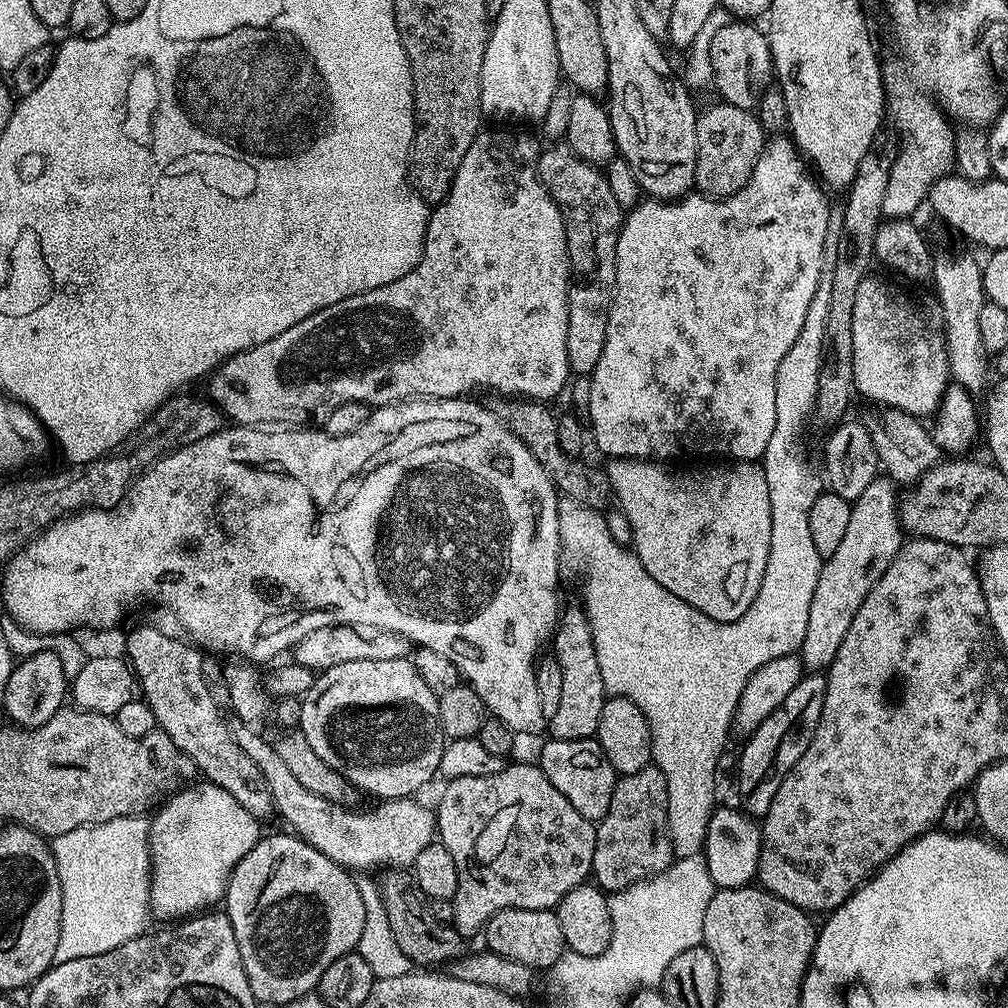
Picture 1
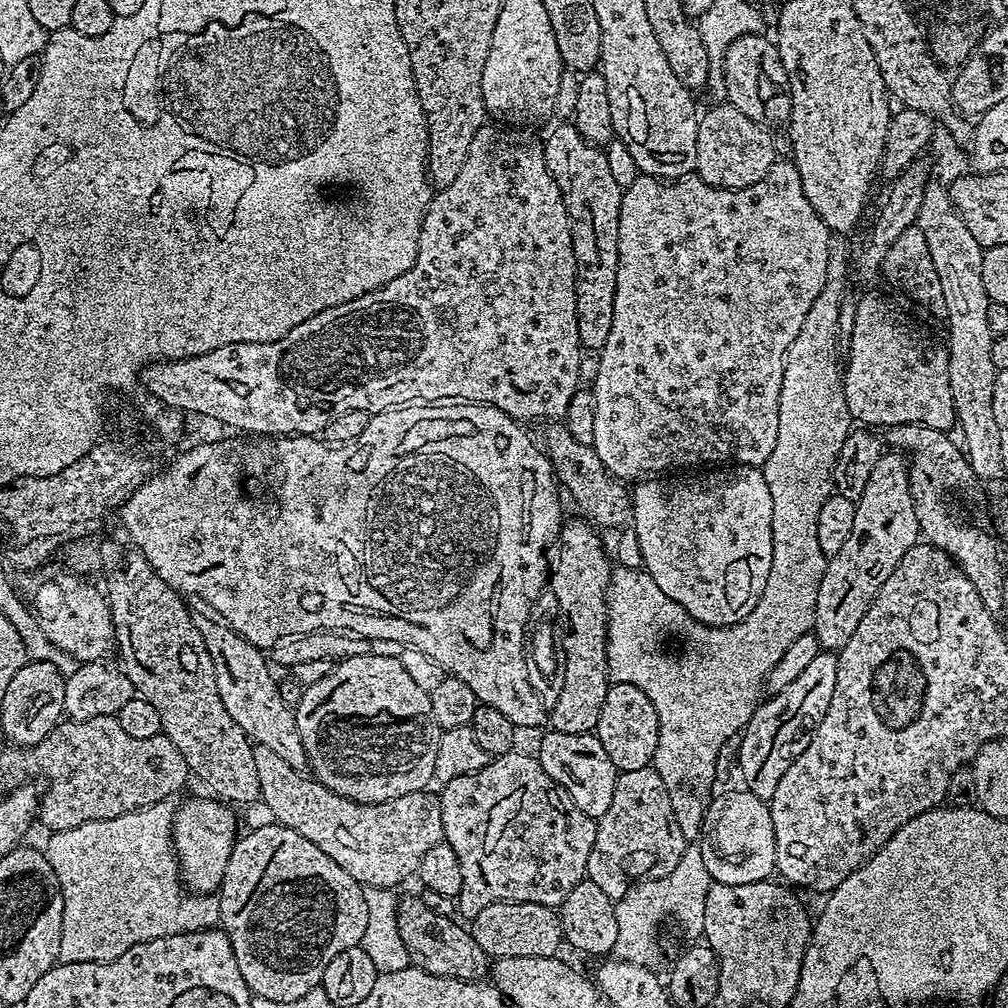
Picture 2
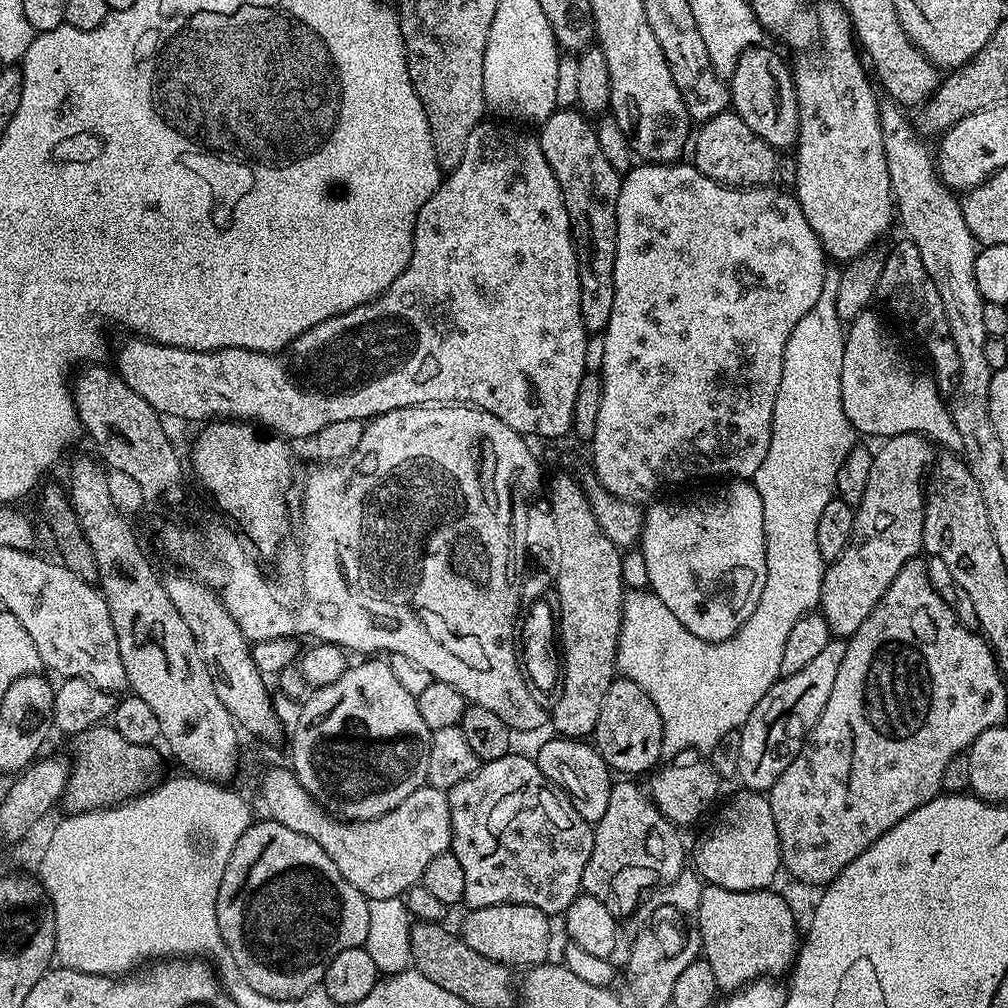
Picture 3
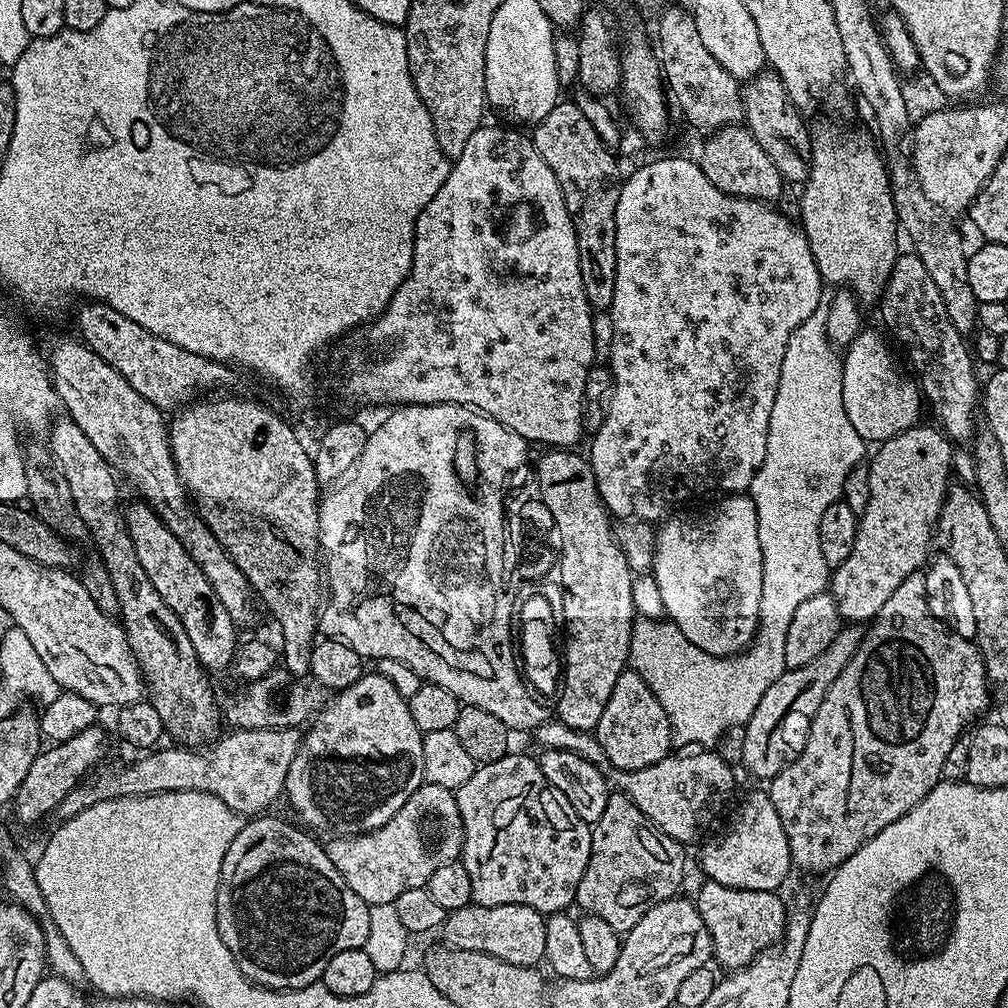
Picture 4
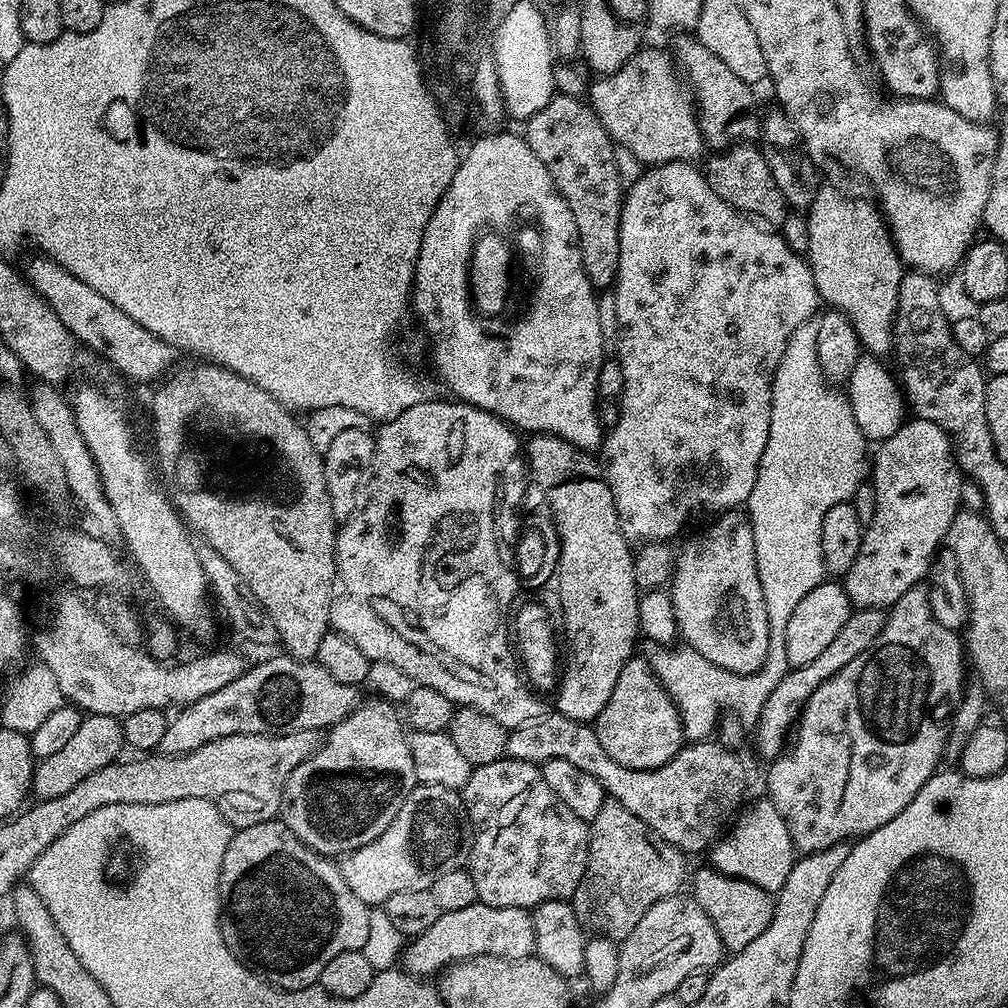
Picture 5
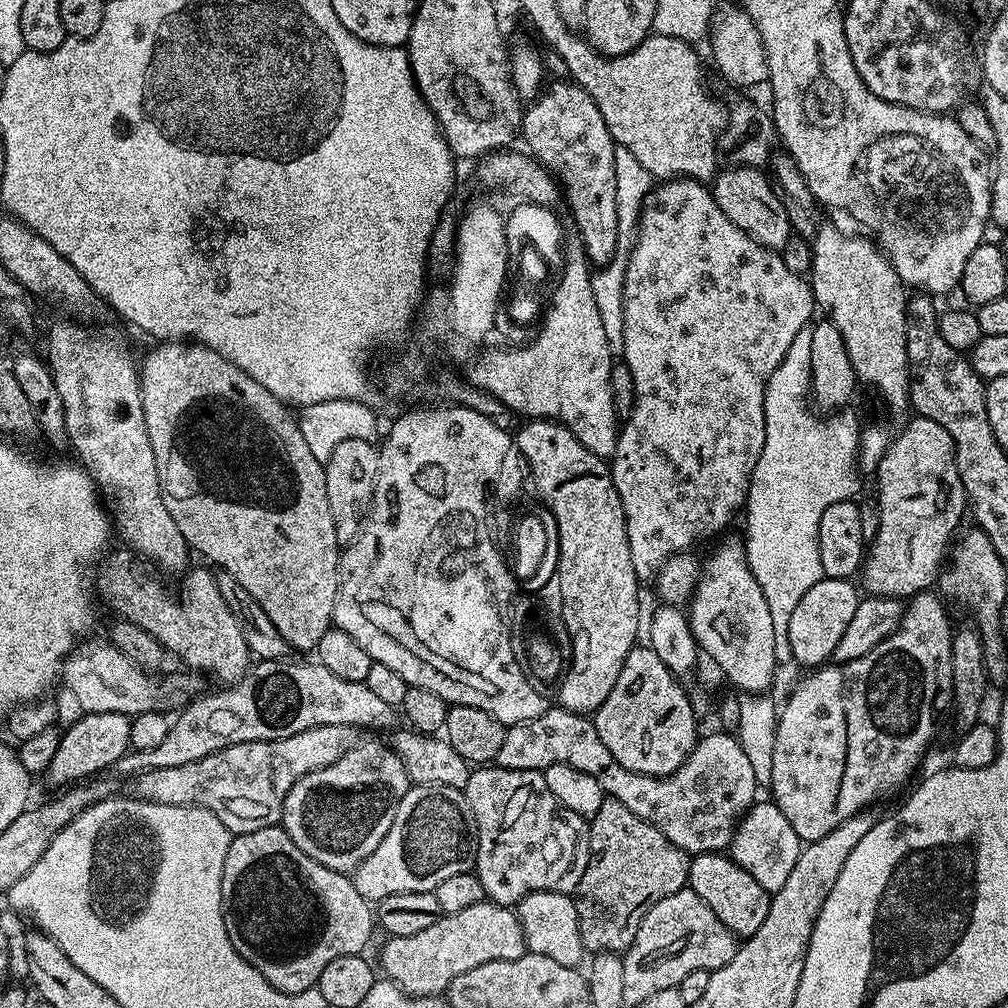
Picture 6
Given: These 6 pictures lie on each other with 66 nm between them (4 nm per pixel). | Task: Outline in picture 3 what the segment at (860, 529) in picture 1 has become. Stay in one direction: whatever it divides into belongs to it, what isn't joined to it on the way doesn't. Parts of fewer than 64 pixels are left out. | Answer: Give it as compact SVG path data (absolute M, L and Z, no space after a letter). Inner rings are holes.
M911 432L889 436L881 444L884 445L876 448L872 457L865 497L855 509L852 539L840 557L824 570L818 608L836 638L853 636L858 626L866 622L890 582L898 578L898 570L921 551L924 543L926 469L934 460L933 441Z

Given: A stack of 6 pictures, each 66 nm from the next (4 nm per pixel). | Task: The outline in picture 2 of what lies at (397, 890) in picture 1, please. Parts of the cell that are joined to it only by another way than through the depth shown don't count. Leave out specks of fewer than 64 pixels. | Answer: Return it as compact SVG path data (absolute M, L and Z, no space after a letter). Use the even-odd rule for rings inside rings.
M419 895L408 896L396 905L398 935L409 955L409 965L435 976L480 982L489 975L490 957L474 942L471 931L455 919L438 917L426 907Z

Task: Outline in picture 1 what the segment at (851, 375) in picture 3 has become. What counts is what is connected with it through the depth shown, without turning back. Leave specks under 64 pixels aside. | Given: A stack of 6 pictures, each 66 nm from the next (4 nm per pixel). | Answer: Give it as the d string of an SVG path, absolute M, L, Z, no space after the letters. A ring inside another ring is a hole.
M866 278L858 286L858 298L854 298L854 382L853 389L857 393L860 392L868 400L873 400L876 404L884 404L885 409L897 408L906 414L917 418L928 418L928 415L935 413L939 409L940 401L944 399L944 393L950 387L950 373L948 371L948 346L944 339L944 333L939 323L931 324L928 321L928 316L924 312L919 312L910 301L904 296L895 296L886 285L880 280L872 280Z

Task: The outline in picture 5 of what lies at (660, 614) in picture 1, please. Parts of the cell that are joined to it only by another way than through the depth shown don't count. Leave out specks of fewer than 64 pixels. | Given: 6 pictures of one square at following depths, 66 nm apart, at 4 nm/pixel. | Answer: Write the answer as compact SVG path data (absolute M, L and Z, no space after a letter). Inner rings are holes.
M807 320L802 326L798 326L798 330L794 330L794 334L790 334L790 342L786 342L786 350L782 353L782 358L778 362L778 370L772 379L772 409L770 410L770 438L766 438L766 450L762 454L762 462L758 466L758 478L754 482L754 490L750 494L746 505L746 515L752 522L752 533L754 534L754 554L756 555L756 565L758 566L758 578L764 587L764 601L768 607L768 625L770 626L770 646L768 647L768 658L765 660L761 668L756 672L747 672L746 674L738 674L731 672L725 668L714 666L714 662L710 662L706 658L702 658L698 653L687 646L656 646L653 647L652 656L647 657L648 664L654 670L654 674L660 680L660 684L670 694L670 698L676 704L676 708L680 712L680 720L684 723L684 734L689 741L699 742L713 735L716 722L721 715L729 710L736 712L742 718L742 722L746 726L755 725L762 714L762 708L766 706L766 700L770 698L770 694L774 690L774 686L778 686L778 682L782 682L782 678L788 671L790 665L786 658L786 625L790 623L790 614L794 614L794 609L798 606L798 602L802 602L802 598L806 598L806 594L810 594L810 590L814 590L814 586L825 583L826 573L824 570L824 559L822 558L822 518L826 518L826 510L830 510L830 506L842 504L851 501L855 491L858 490L860 484L865 483L870 476L870 444L864 439L862 430L858 430L858 422L854 422L854 410L850 406L847 395L843 391L837 390L833 385L828 383L827 378L822 374L822 366L818 366L818 326L816 320Z

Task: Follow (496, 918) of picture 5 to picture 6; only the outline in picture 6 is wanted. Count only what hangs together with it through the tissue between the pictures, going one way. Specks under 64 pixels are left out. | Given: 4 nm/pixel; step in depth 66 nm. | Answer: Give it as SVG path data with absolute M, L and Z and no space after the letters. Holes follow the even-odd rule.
M485 902L458 910L458 914L444 914L426 930L409 936L385 939L380 952L379 967L383 975L392 980L410 996L440 996L447 993L450 982L482 962L517 960L525 954L524 935L520 919L511 907Z

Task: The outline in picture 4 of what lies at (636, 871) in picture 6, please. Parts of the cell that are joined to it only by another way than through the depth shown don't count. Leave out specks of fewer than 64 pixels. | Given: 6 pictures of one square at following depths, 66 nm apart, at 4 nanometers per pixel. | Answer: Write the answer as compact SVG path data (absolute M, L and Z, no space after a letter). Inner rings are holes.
M613 791L609 795L602 818L591 829L590 862L576 887L575 903L580 904L581 913L600 916L616 932L626 934L654 902L671 900L679 893L676 891L684 880L686 848L659 832L623 792Z

